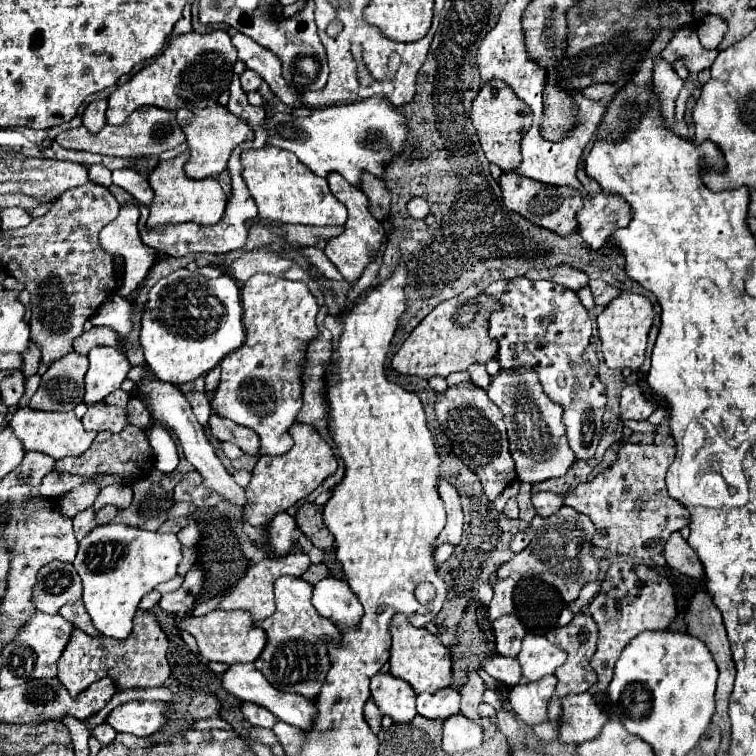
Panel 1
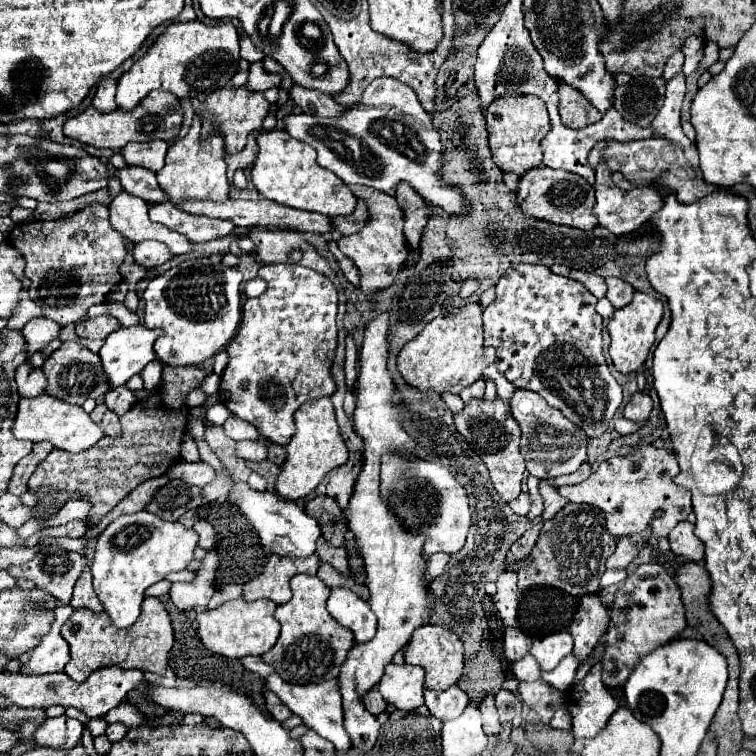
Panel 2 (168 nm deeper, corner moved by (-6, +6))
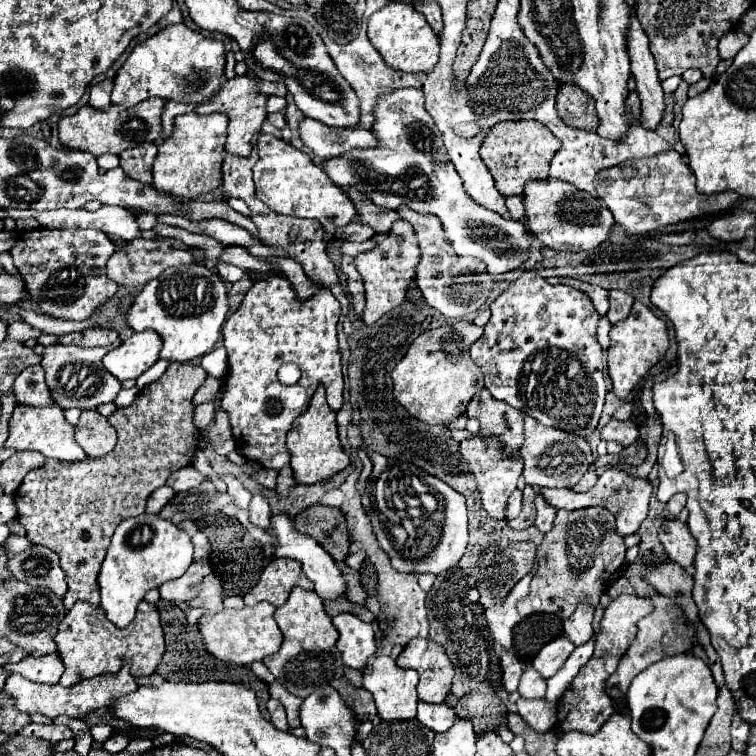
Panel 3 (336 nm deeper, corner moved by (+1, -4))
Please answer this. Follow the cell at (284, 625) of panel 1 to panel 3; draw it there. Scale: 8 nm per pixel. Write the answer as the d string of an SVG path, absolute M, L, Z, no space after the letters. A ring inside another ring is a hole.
M293 587L285 605L275 611L275 621L283 633L281 649L275 655L263 659L267 669L275 675L277 683L281 683L289 693L305 699L317 687L327 687L333 681L343 677L343 659L337 651L337 629L331 623L331 617L323 609L323 601L315 591L305 591L301 587Z

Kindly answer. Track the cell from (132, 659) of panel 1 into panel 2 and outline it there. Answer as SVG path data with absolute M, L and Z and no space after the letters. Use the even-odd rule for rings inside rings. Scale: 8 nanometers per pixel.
M146 597L142 601L142 613L130 629L116 629L106 611L94 613L92 609L76 609L62 625L62 637L70 645L70 663L64 673L82 683L92 671L100 667L136 667L142 673L162 675L168 669L168 653L174 645L174 631L170 617L158 597Z

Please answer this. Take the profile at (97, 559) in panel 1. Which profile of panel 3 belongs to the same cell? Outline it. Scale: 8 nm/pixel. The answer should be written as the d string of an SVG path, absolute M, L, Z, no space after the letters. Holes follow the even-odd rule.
M147 513L121 521L113 533L97 579L105 617L117 627L127 627L133 621L137 605L143 601L145 593L157 589L165 581L181 577L191 563L193 543L189 535L171 521L163 521L157 515Z

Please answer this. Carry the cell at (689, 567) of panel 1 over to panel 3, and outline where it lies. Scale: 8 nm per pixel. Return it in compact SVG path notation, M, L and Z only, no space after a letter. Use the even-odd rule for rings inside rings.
M663 521L659 527L659 541L665 547L665 553L669 559L681 567L693 565L695 553L697 553L697 543L693 535L689 533L687 525L681 521Z

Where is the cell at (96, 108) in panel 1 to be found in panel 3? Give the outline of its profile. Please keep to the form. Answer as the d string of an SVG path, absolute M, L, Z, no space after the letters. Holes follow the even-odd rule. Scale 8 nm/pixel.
M101 81L97 85L91 87L91 99L89 99L89 105L95 107L95 109L107 109L111 105L109 97L111 97L111 89L113 89L113 81Z

